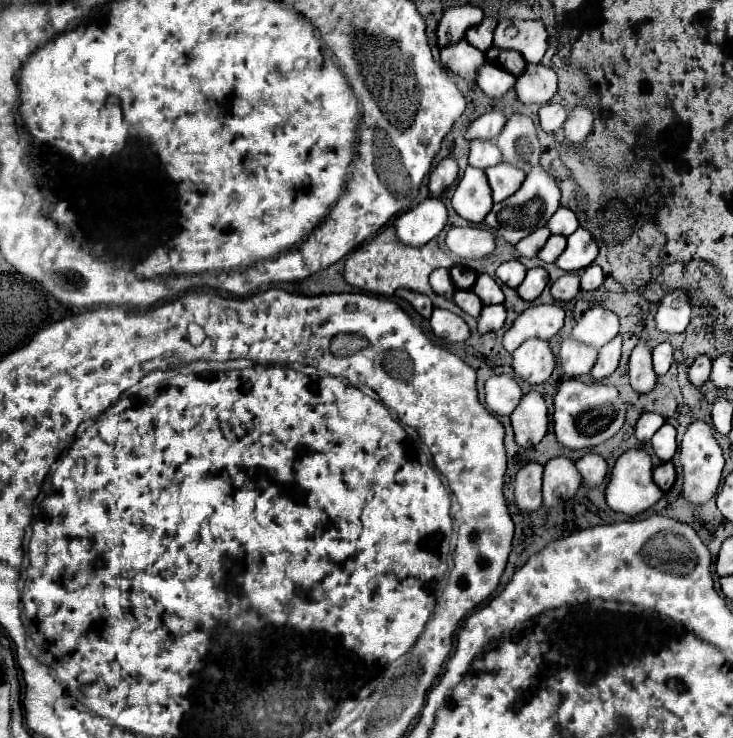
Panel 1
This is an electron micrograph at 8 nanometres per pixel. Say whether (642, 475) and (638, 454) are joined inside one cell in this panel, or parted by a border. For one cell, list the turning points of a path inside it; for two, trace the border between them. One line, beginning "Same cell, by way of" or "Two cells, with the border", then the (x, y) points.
Same cell, by way of (642, 465)

